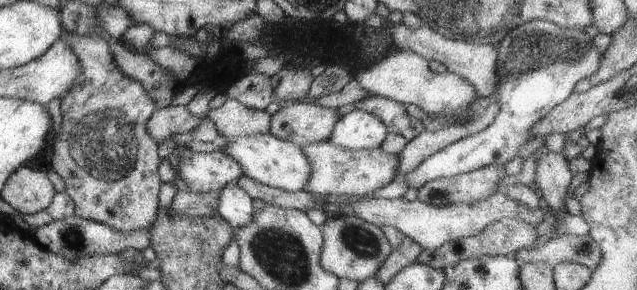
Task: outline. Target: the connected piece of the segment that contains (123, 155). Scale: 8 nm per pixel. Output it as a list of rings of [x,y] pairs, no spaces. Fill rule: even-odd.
[[[66,30],[61,38],[71,45],[71,49],[79,58],[89,61],[85,63],[85,71],[81,73],[83,81],[69,89],[69,93],[61,101],[63,127],[55,139],[55,151],[51,158],[52,170],[65,181],[65,192],[75,203],[74,215],[105,223],[117,231],[147,229],[156,221],[159,211],[158,196],[162,185],[157,151],[160,145],[149,135],[147,121],[161,107],[155,105],[153,97],[149,96],[139,81],[134,81],[111,63],[113,56],[109,45],[101,37],[83,37]],[[93,61],[97,63],[97,67],[89,69]]]

